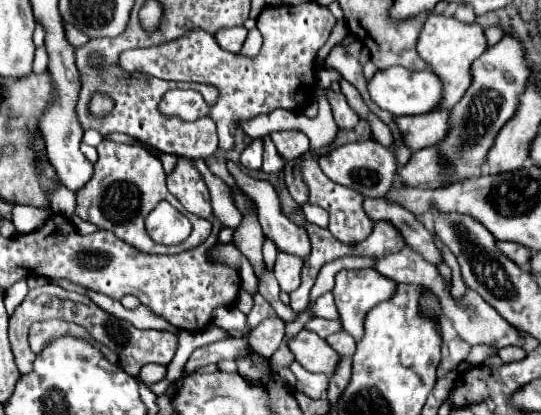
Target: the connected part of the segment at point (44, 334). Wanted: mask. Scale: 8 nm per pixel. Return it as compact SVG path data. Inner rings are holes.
M42 321L42 323L34 323L30 327L30 347L34 351L42 351L46 345L50 345L54 339L62 337L62 335L72 335L72 337L84 337L86 341L90 341L92 345L96 345L100 349L100 343L96 343L88 331L80 329L76 323L66 323L66 321Z

